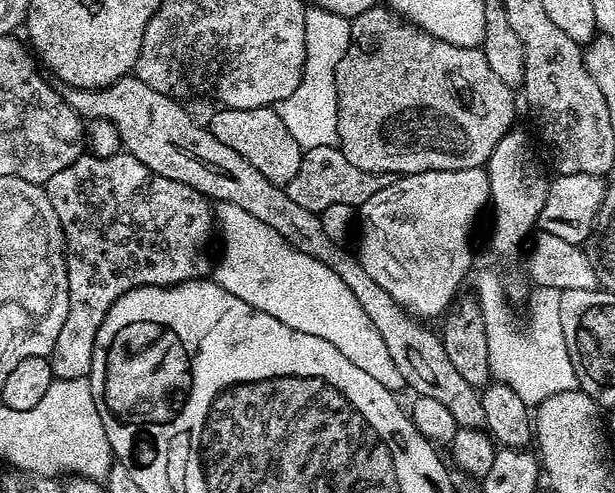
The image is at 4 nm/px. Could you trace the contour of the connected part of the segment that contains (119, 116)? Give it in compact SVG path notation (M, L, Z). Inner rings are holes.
M127 77L116 80L109 87L70 89L65 92L64 98L72 110L77 111L87 120L105 119L113 123L118 128L121 146L160 177L180 181L211 200L240 205L240 209L252 213L252 217L256 217L256 221L264 221L264 225L276 229L276 233L280 233L280 237L287 239L296 250L308 253L313 259L328 265L352 289L353 296L360 301L360 305L368 313L374 328L382 334L382 340L388 345L388 353L398 372L402 374L403 384L407 388L410 386L414 390L415 396L423 395L432 397L432 401L440 401L440 405L444 405L444 409L448 409L448 413L452 413L452 417L458 422L459 427L485 428L486 418L479 388L468 385L468 381L464 381L464 377L460 377L459 371L452 366L452 361L448 361L448 353L444 349L441 338L435 332L434 336L428 328L421 327L418 324L421 322L413 314L408 313L407 308L403 307L401 303L395 303L389 293L380 289L380 285L376 285L376 281L372 281L372 277L364 269L361 258L355 252L353 255L352 252L346 251L350 249L332 241L332 237L328 237L328 233L324 233L324 225L319 212L309 211L302 208L301 205L296 205L296 201L292 201L292 197L288 197L285 186L268 181L268 177L264 177L264 173L259 173L255 167L248 165L248 161L244 161L244 157L240 157L240 153L236 153L236 149L228 149L228 145L224 145L224 141L216 141L214 134L205 126L197 127L193 117L180 104L173 103L170 95L156 93L156 89L144 85L144 81L140 81L136 77Z

